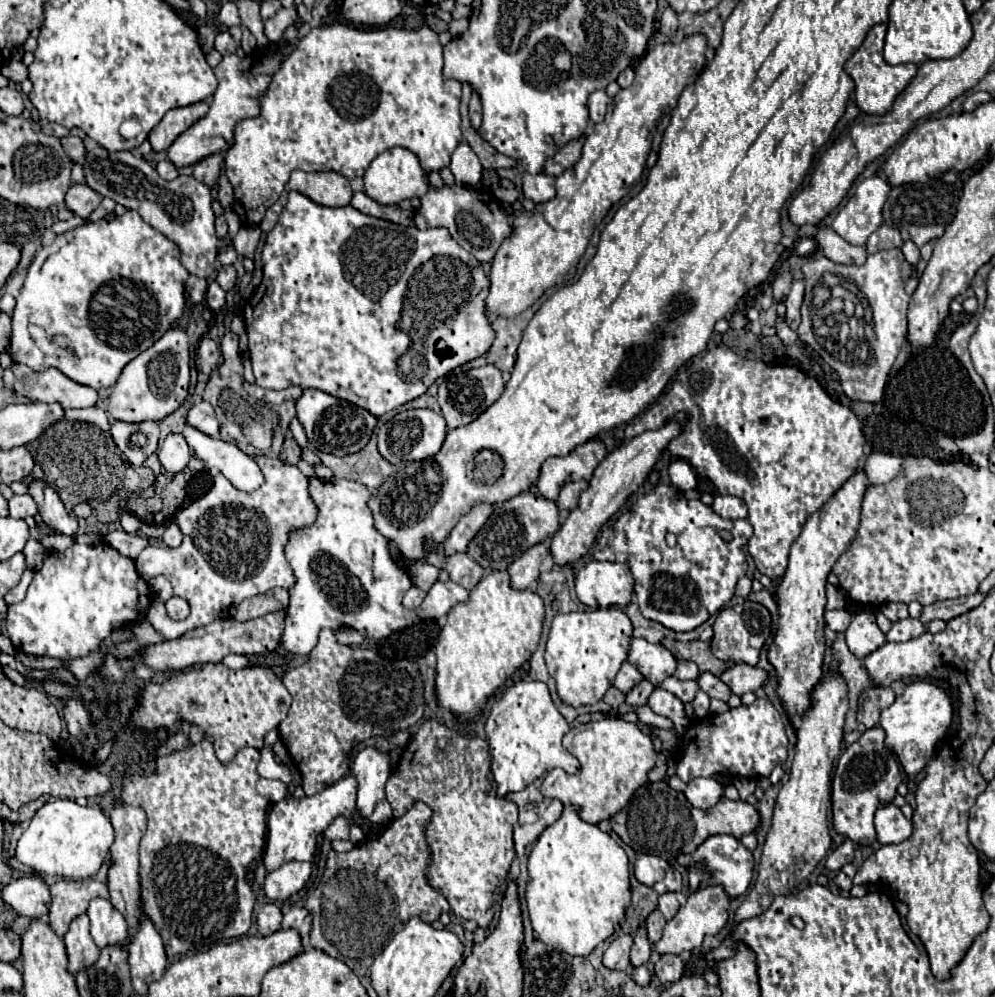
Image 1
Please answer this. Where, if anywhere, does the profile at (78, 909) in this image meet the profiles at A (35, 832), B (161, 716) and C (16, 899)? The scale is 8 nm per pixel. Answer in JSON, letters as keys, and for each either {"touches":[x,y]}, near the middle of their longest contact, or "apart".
{"A":{"touches":[78,880]},"B":"apart","C":{"touches":[50,901]}}

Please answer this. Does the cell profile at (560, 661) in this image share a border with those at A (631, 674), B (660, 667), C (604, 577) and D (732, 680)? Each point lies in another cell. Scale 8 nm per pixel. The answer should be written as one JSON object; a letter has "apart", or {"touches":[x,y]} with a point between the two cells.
{"A":{"touches":[617,672]},"B":{"touches":[628,649]},"C":{"touches":[602,608]},"D":"apart"}

